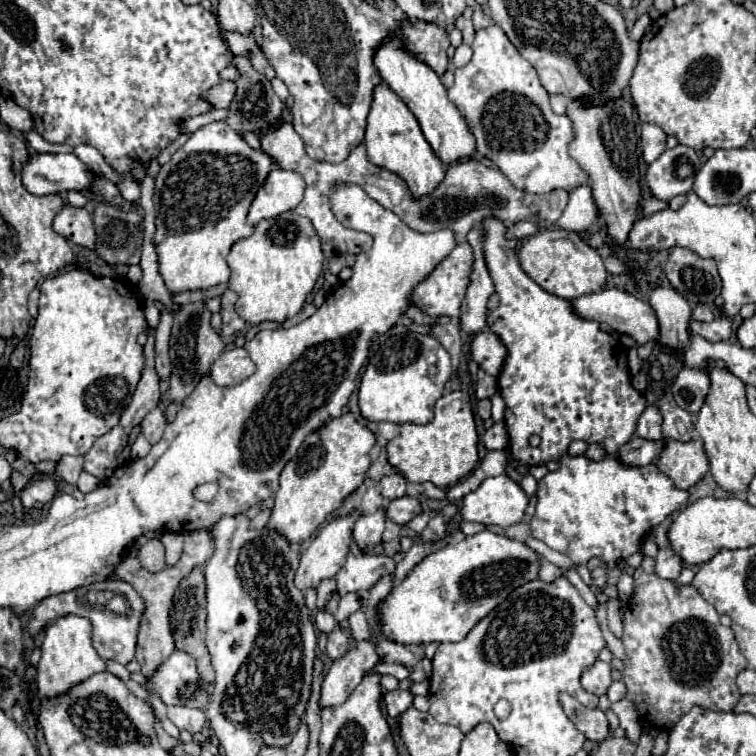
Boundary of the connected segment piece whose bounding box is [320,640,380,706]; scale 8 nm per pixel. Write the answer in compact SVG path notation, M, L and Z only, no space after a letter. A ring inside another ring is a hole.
M374 640L356 642L342 658L334 660L322 684L320 706L342 704L362 680L362 674L380 662Z

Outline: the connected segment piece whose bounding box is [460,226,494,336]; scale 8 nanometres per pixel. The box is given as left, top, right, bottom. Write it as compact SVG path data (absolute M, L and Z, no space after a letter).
M474 226L470 234L466 236L466 242L474 248L474 270L472 270L472 282L468 286L466 298L460 306L460 326L468 334L478 334L486 326L486 302L488 296L494 292L494 284L490 280L488 268L484 264L484 252L482 252L482 230Z

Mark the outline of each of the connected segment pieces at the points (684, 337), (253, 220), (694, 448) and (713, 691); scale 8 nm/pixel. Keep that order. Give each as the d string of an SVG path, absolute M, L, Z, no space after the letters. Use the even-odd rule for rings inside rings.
M658 286L650 296L650 306L658 314L660 332L664 334L664 344L676 344L670 346L674 350L682 350L688 342L688 324L690 324L690 306L688 302L672 288Z
M282 168L272 170L250 206L250 226L256 226L264 218L276 218L288 210L294 210L304 198L304 188L306 182L298 172Z
M666 440L666 446L658 456L658 468L680 490L692 488L708 472L708 458L702 442Z
M636 568L636 572L634 572L634 594L632 594L630 602L628 602L628 608L630 608L630 610L625 610L623 621L624 632L622 644L624 644L624 648L626 648L626 658L624 658L626 668L622 670L622 674L624 674L622 680L624 680L626 688L628 688L626 698L634 704L636 712L640 714L640 718L642 718L648 726L652 724L652 726L656 726L656 728L674 728L676 722L678 722L684 714L688 714L692 706L702 706L702 708L708 708L708 710L714 710L714 712L730 712L730 710L734 708L734 704L736 704L738 698L740 698L740 690L738 690L738 686L736 686L736 676L738 676L738 672L742 672L744 668L748 668L748 662L746 662L746 658L744 658L744 656L740 654L740 650L738 650L738 642L736 642L736 638L734 638L732 628L724 628L724 626L720 624L716 608L714 608L710 602L706 602L706 600L700 596L700 592L698 592L692 584L688 584L688 586L678 586L678 584L674 584L672 580L660 578L660 576L656 576L656 574L646 574L642 568Z

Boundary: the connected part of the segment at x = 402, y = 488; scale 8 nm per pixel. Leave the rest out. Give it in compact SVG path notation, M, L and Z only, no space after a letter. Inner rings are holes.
M400 472L388 474L380 480L380 488L382 488L382 496L388 500L400 498L406 494L406 478Z

